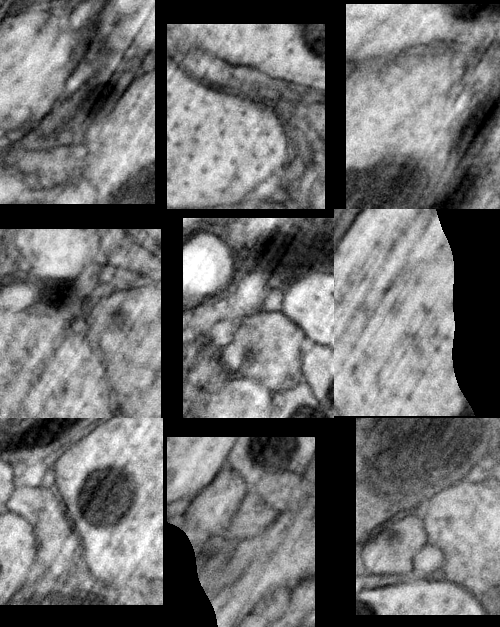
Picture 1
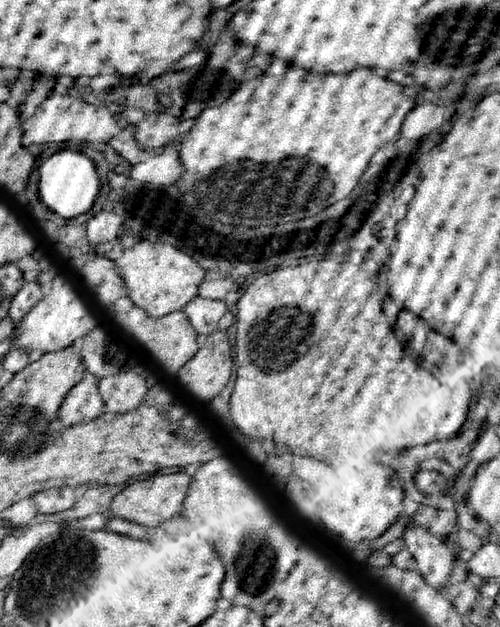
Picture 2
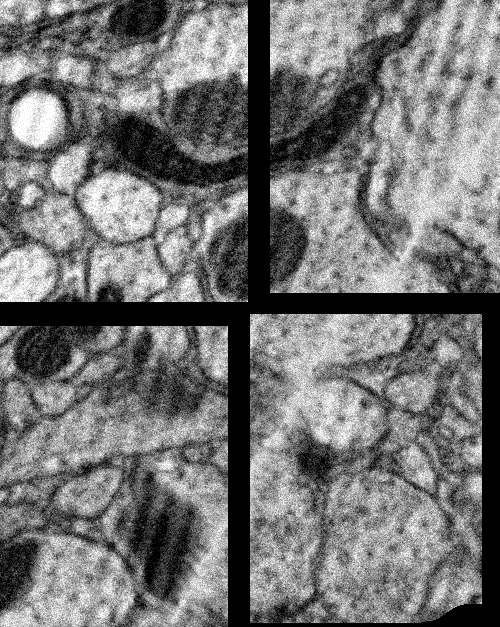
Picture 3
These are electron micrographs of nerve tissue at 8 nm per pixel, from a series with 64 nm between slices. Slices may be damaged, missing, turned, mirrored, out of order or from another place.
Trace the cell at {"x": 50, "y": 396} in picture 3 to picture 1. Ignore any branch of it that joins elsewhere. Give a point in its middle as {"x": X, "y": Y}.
{"x": 280, "y": 491}

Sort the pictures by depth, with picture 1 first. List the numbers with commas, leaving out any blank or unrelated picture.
1, 2, 3

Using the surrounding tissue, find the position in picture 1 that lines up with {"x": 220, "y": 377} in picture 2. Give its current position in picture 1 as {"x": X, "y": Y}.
{"x": 71, "y": 552}

